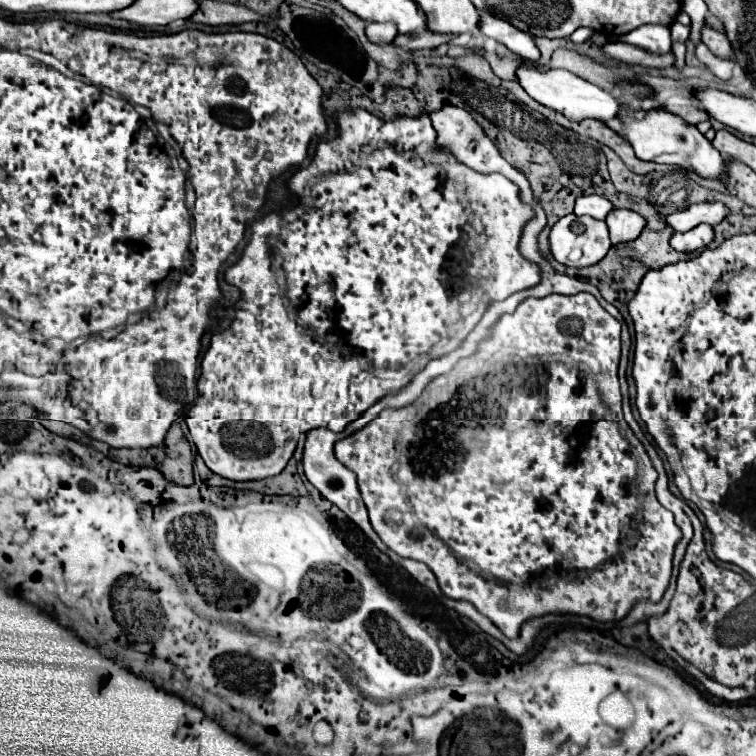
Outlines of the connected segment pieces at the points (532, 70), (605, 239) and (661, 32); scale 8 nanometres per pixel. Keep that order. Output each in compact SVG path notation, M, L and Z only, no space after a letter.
M521 66L517 70L517 80L519 80L519 84L525 88L525 92L533 100L537 100L539 104L543 104L547 108L553 108L553 110L561 112L571 122L581 122L585 118L607 122L607 120L619 116L619 112L623 108L619 104L619 100L615 100L609 92L597 88L595 84L591 84L591 82L579 78L579 76L575 76L569 70L547 70L547 72L541 72L535 66Z
M567 214L563 218L559 218L555 222L555 226L549 232L549 248L553 258L569 268L585 268L585 266L593 266L597 264L607 250L611 248L609 242L609 232L605 222L589 218L589 216L575 216L575 214Z
M639 26L637 30L623 34L619 40L627 42L631 46L643 48L643 50L657 54L657 56L663 56L671 50L669 26Z

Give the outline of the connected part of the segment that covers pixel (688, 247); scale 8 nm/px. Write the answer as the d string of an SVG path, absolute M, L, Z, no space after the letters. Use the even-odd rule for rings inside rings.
M701 224L701 226L695 226L693 230L689 232L683 232L683 234L673 234L671 236L671 248L675 248L677 252L697 252L697 250L703 250L707 248L715 238L715 230L713 226L709 224Z

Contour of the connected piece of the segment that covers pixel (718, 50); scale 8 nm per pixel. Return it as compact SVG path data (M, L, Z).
M703 26L701 30L701 42L707 44L707 48L719 56L719 58L733 58L733 48L731 48L731 42L727 40L727 36L723 32L717 32L713 28L707 28Z

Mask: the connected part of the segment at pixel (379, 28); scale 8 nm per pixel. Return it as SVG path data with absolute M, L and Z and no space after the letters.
M367 24L365 26L365 34L371 42L375 44L385 44L385 42L393 42L393 38L397 36L397 28L393 24Z

